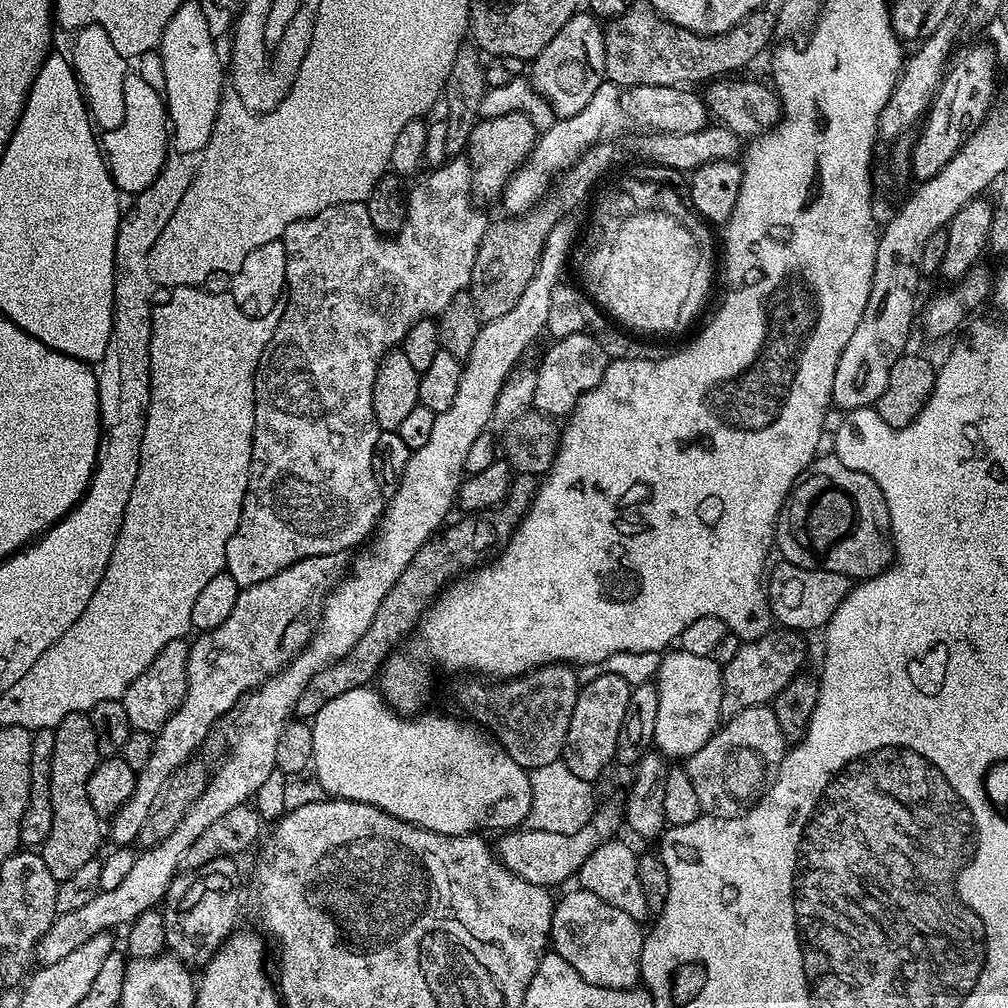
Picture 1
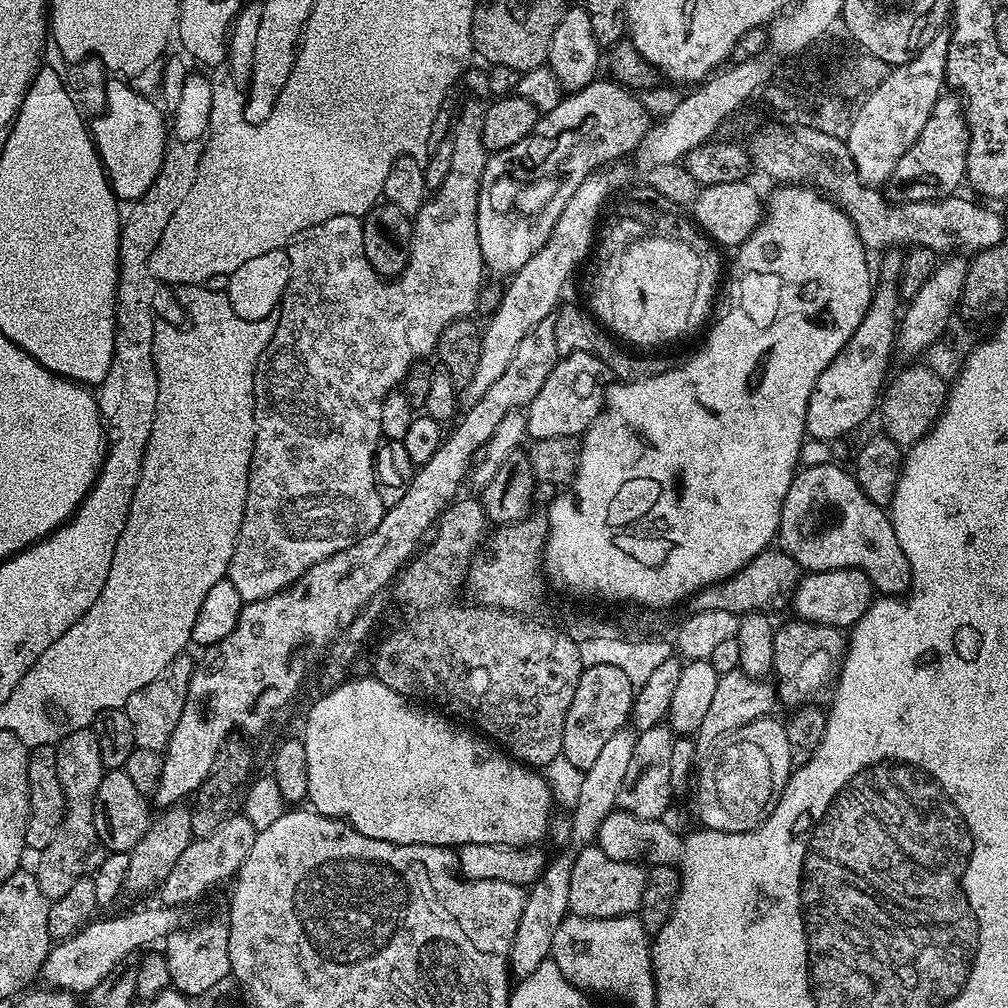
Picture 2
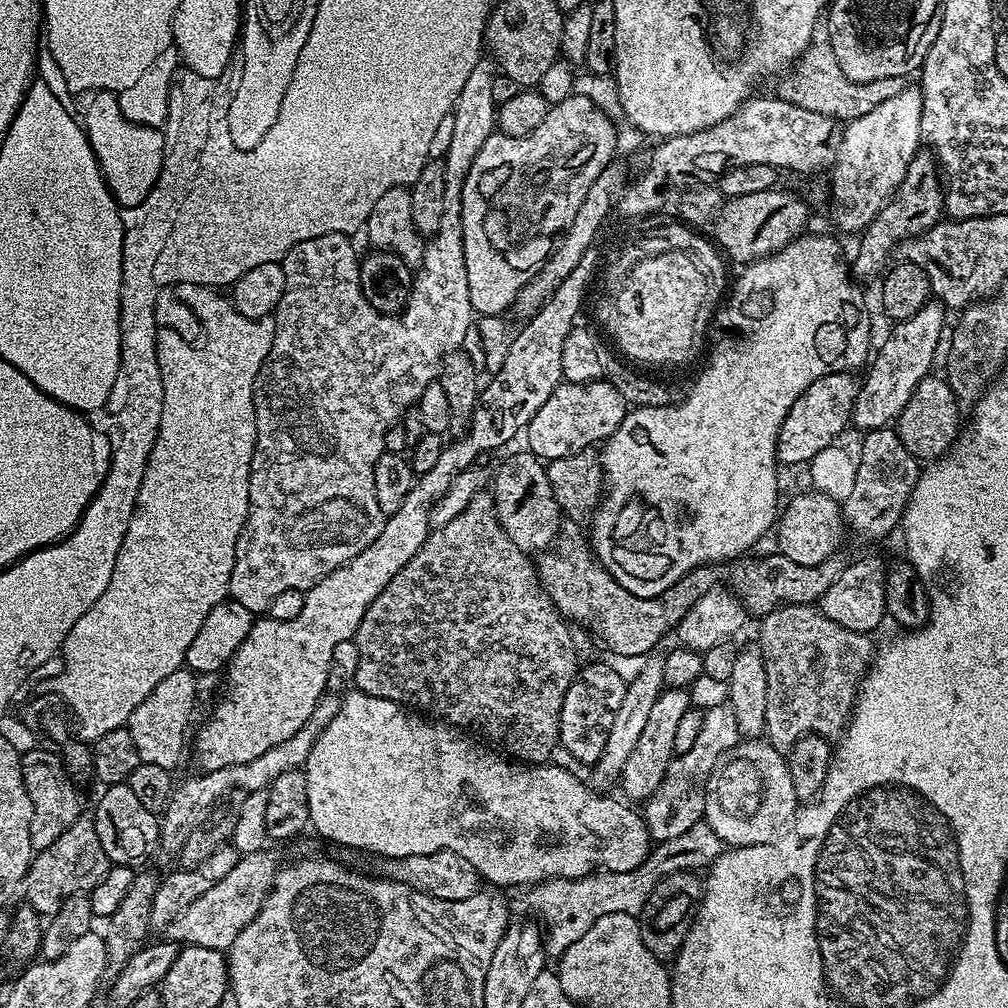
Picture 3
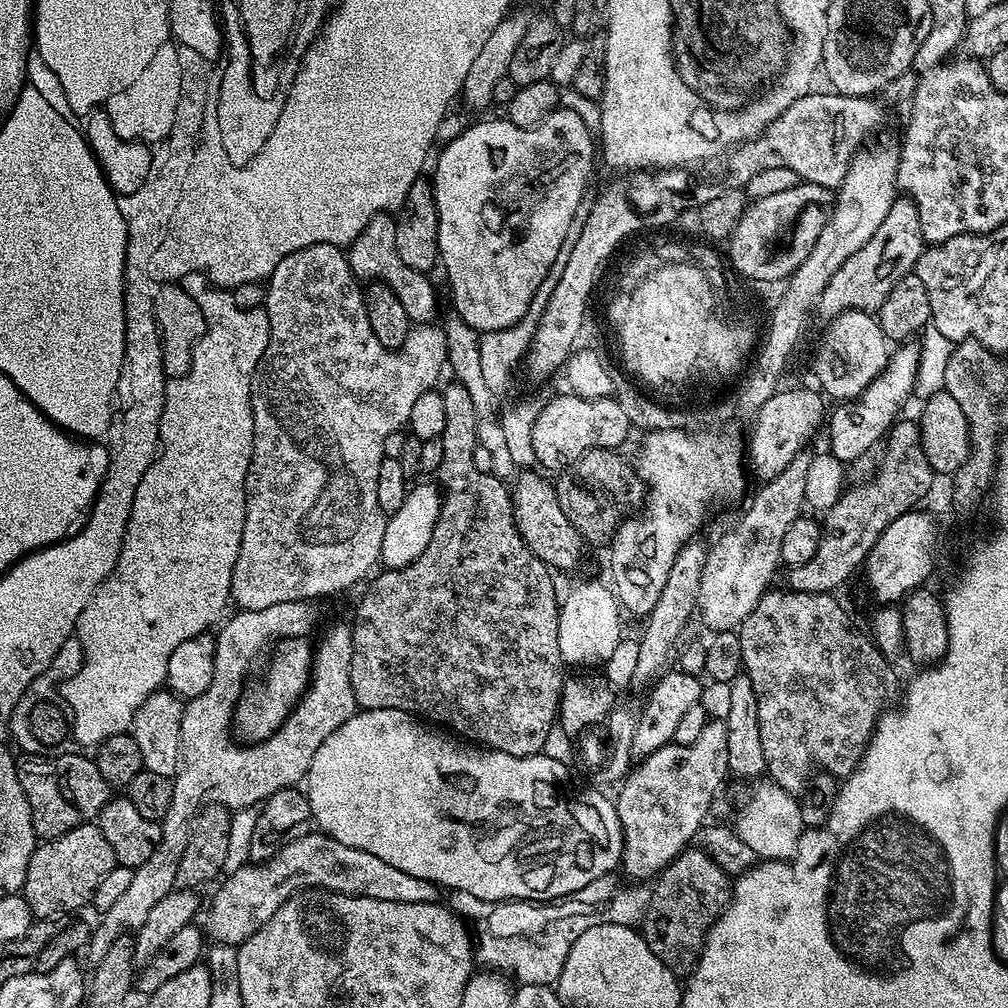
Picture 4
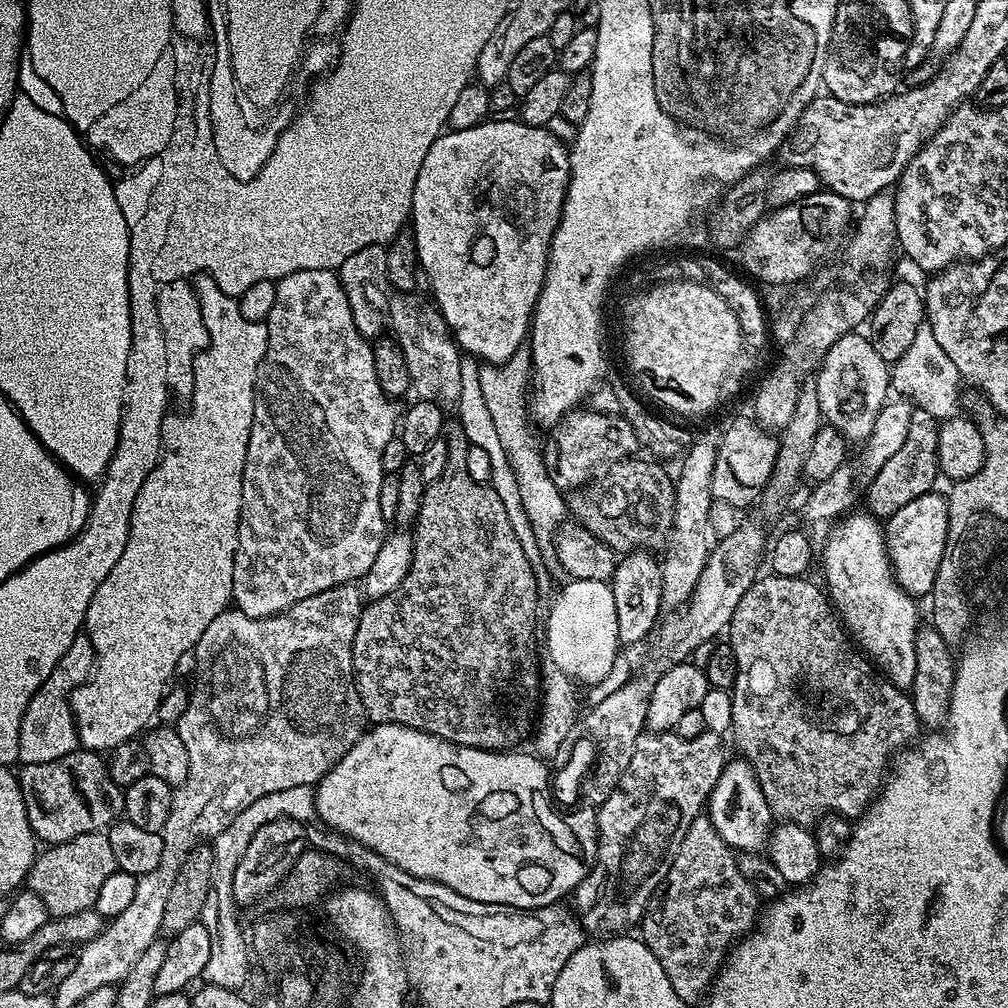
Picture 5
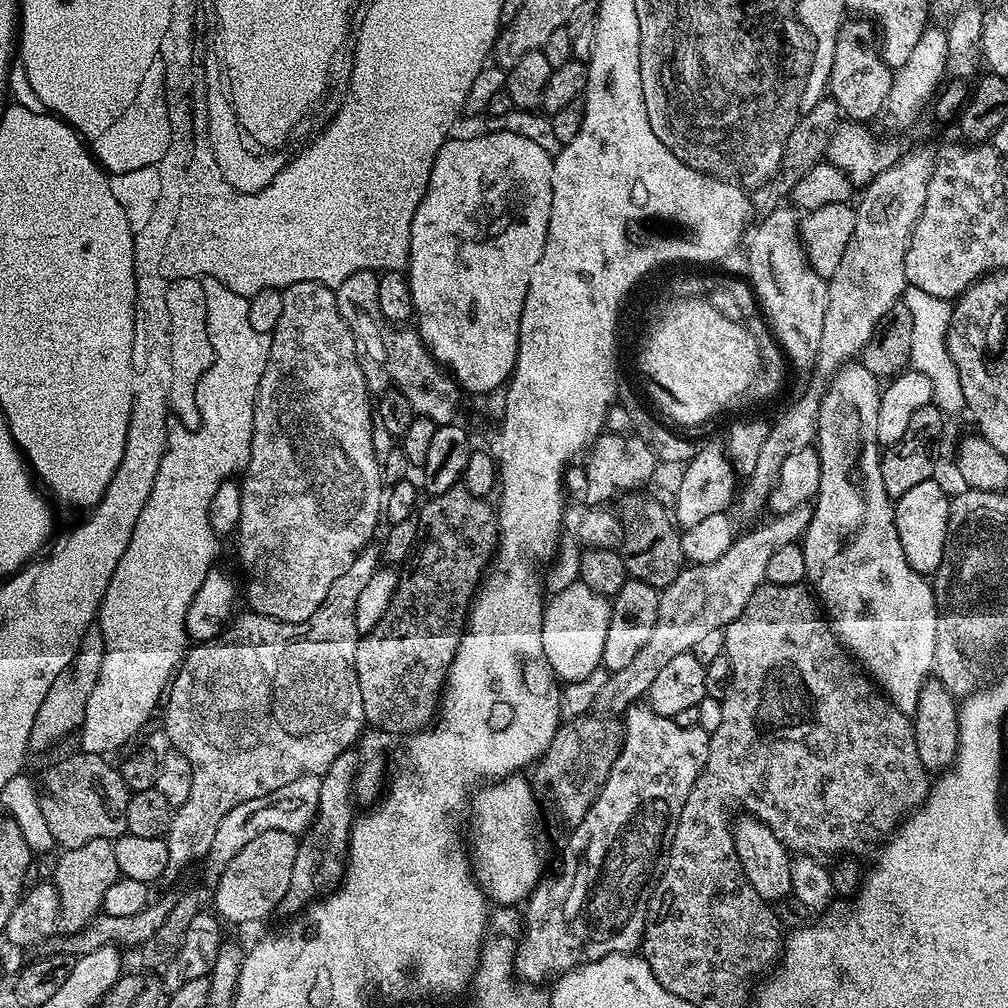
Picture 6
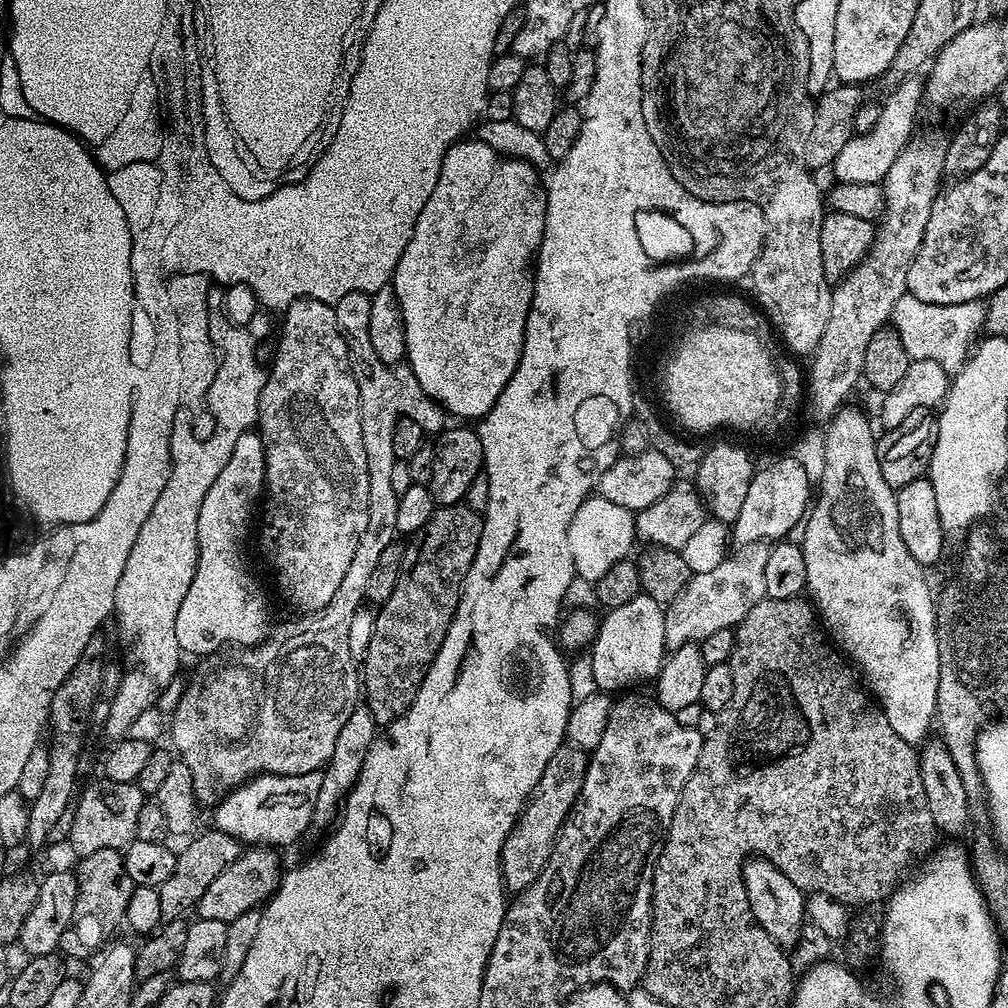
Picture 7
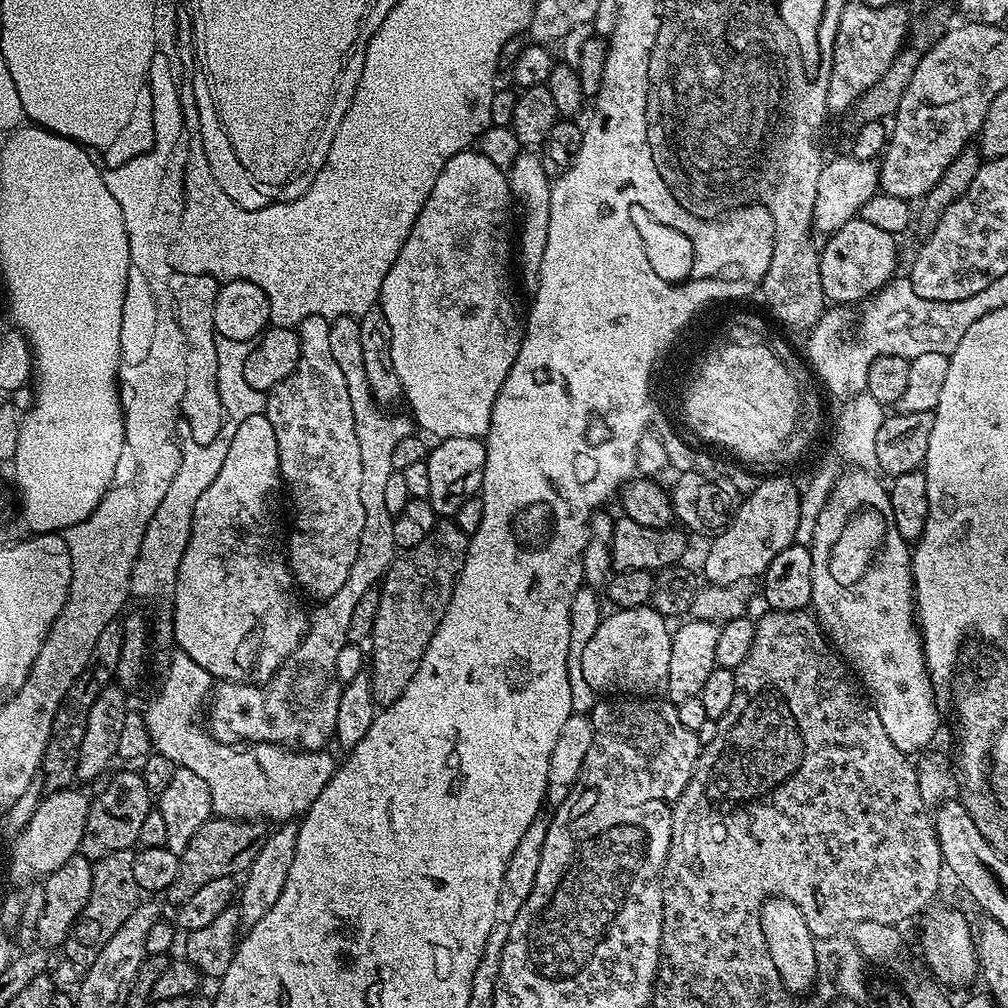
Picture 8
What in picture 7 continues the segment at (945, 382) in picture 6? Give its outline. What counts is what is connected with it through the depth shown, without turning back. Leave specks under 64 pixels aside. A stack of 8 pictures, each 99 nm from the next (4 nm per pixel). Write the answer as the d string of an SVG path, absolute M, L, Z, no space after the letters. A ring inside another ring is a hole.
M905 294L894 306L890 324L902 338L902 346L906 346L909 358L937 360L946 369L958 370L968 359L974 341L981 335L987 313L987 307L979 300L938 306Z

